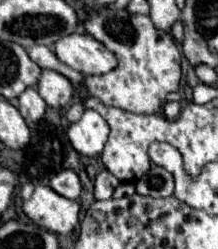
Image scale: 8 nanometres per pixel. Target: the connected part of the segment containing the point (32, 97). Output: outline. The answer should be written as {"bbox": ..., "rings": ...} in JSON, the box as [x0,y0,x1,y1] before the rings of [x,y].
{"bbox":[17,87,47,121],"rings":[[[29,87],[29,89],[25,89],[25,91],[19,95],[19,99],[17,99],[17,109],[19,109],[19,113],[21,113],[27,121],[39,121],[39,119],[43,117],[43,113],[45,113],[47,105],[45,105],[45,101],[41,99],[41,95],[39,95],[33,87]]]}

